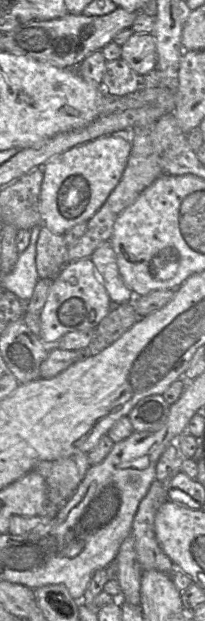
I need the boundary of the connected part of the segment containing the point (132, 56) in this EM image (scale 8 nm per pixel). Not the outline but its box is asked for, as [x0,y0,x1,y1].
[121,33,157,77]

